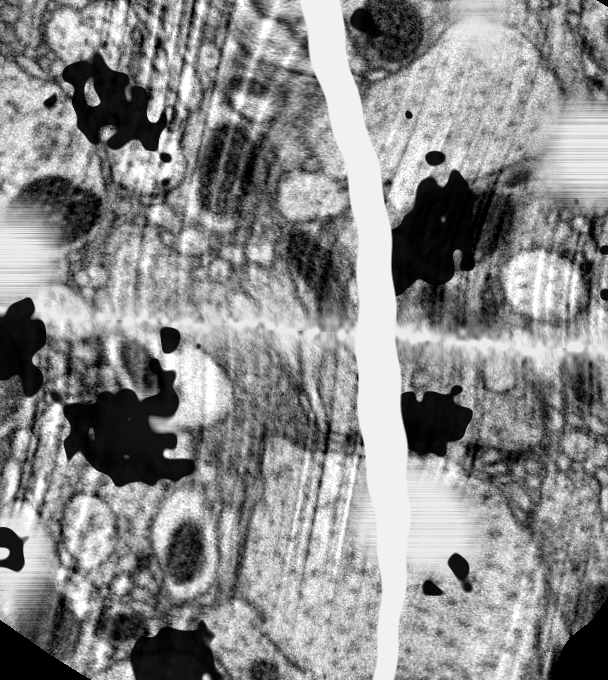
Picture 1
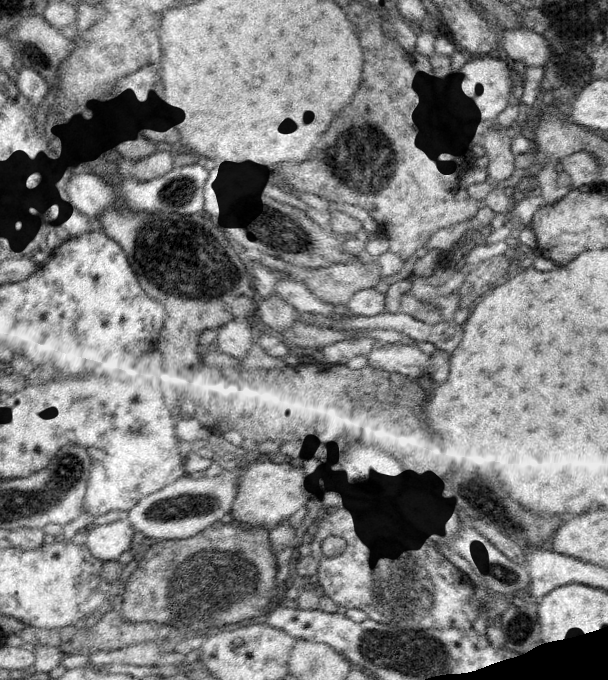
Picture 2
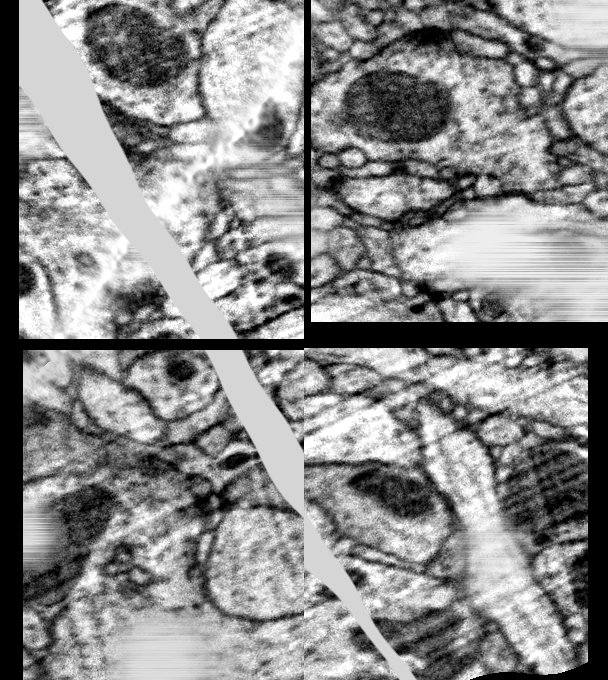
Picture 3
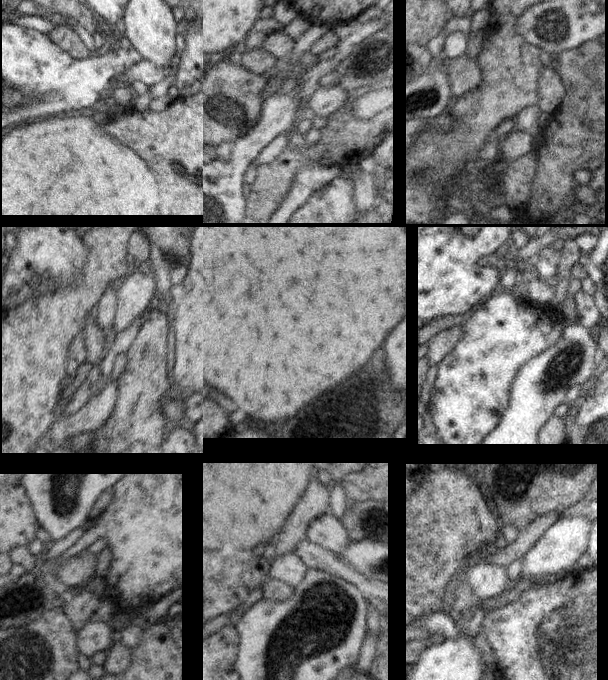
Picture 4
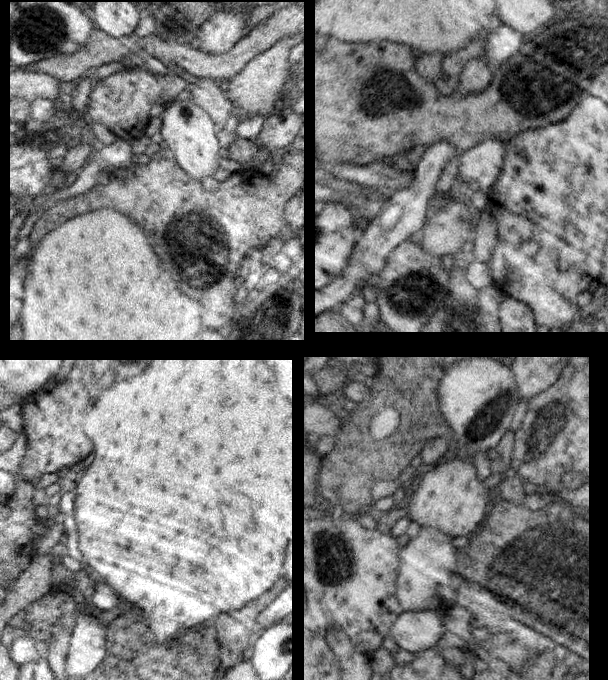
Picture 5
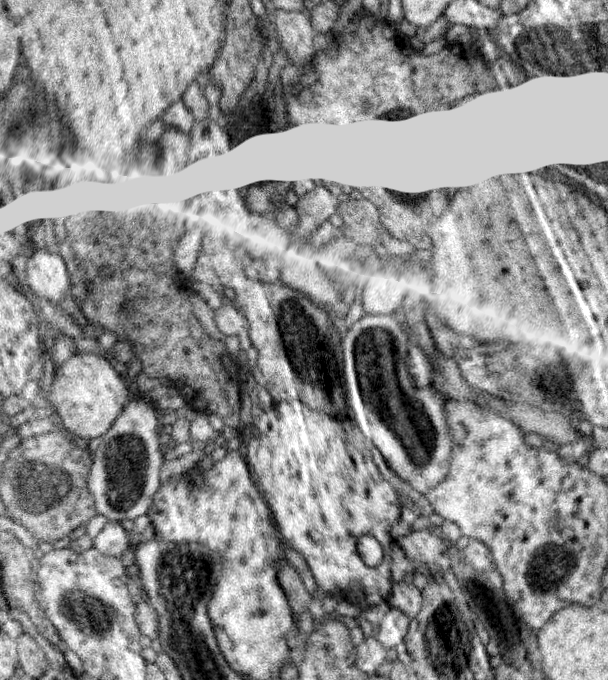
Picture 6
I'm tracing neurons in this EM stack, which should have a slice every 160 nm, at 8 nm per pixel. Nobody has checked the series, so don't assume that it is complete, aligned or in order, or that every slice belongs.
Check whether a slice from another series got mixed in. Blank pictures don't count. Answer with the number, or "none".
3

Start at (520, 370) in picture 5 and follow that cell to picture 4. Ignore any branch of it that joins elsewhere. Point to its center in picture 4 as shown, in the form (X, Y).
(561, 546)

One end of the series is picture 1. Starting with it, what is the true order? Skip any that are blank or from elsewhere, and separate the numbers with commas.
1, 5, 2, 6, 4

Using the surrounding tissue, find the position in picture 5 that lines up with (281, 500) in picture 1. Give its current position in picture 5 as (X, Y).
(192, 605)

